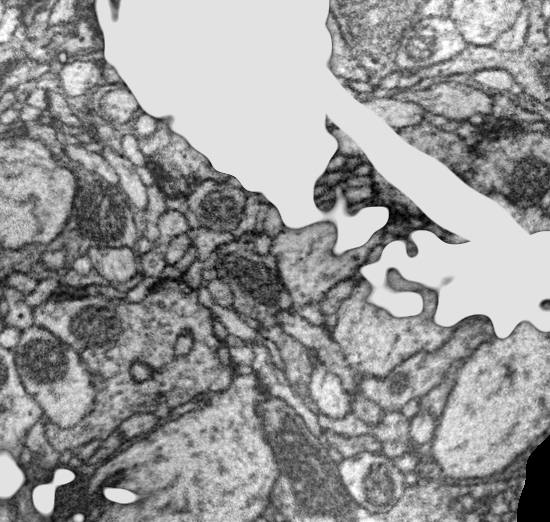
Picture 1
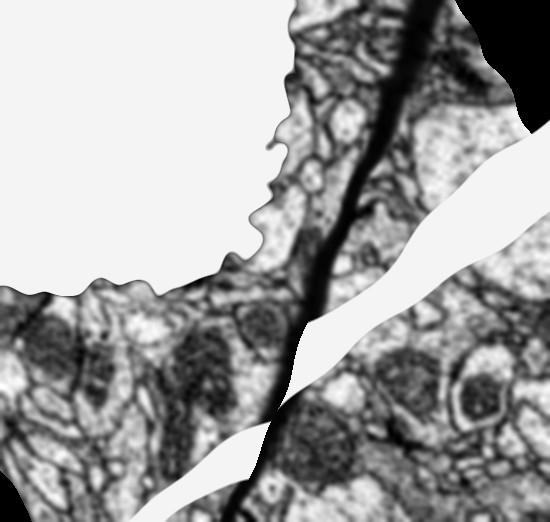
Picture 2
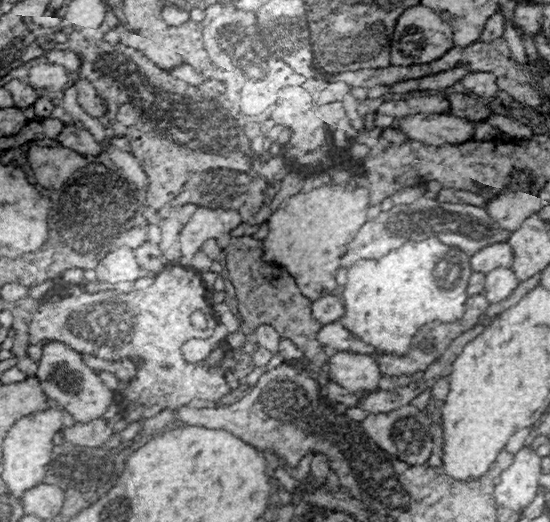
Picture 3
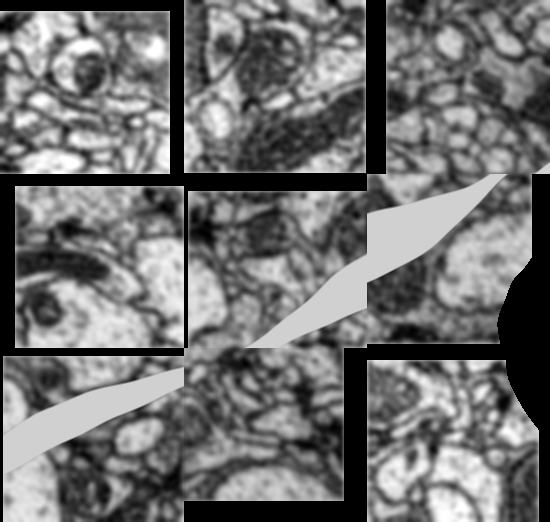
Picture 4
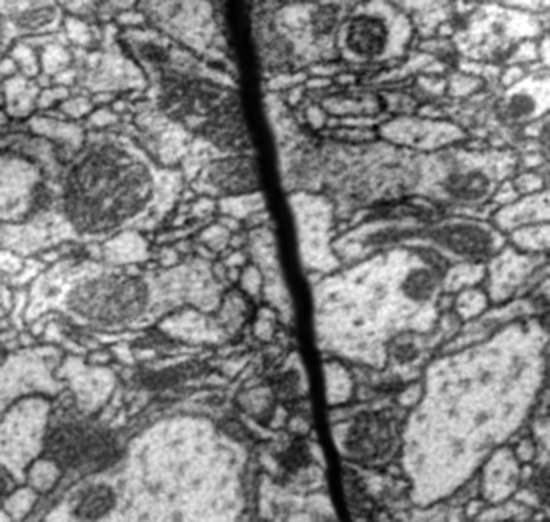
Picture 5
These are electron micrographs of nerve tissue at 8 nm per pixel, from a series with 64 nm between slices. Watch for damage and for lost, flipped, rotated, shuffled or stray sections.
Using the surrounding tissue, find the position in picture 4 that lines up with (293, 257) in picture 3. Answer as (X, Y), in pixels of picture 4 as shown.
(194, 311)

